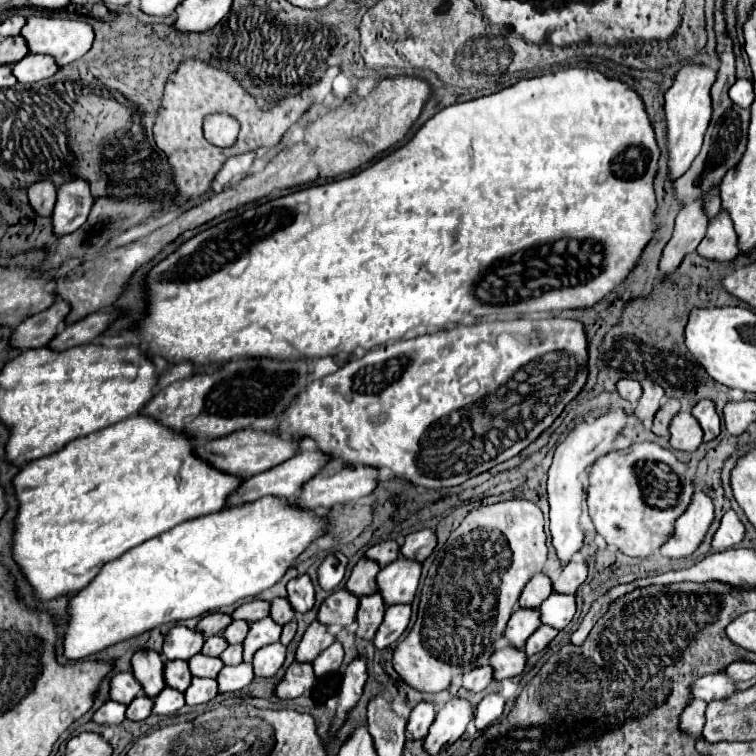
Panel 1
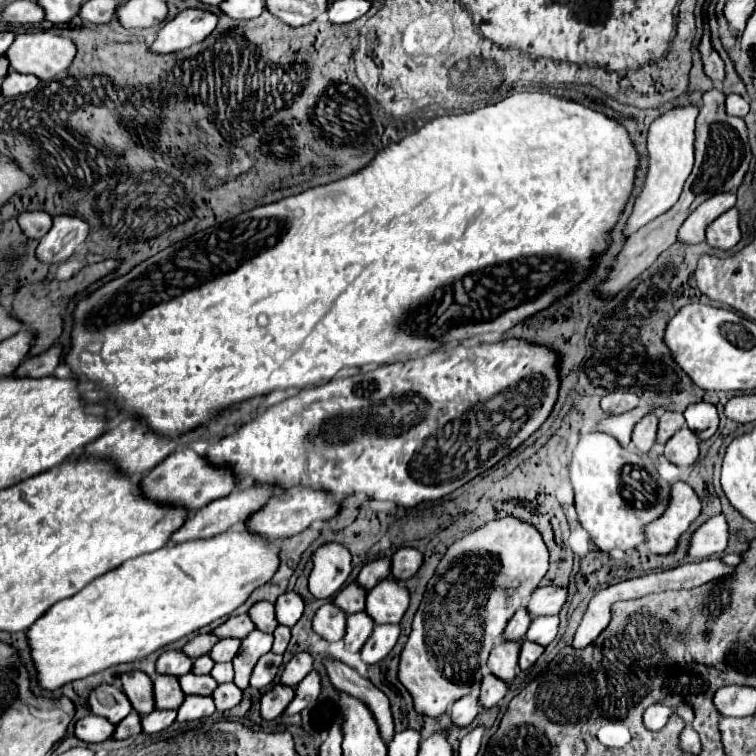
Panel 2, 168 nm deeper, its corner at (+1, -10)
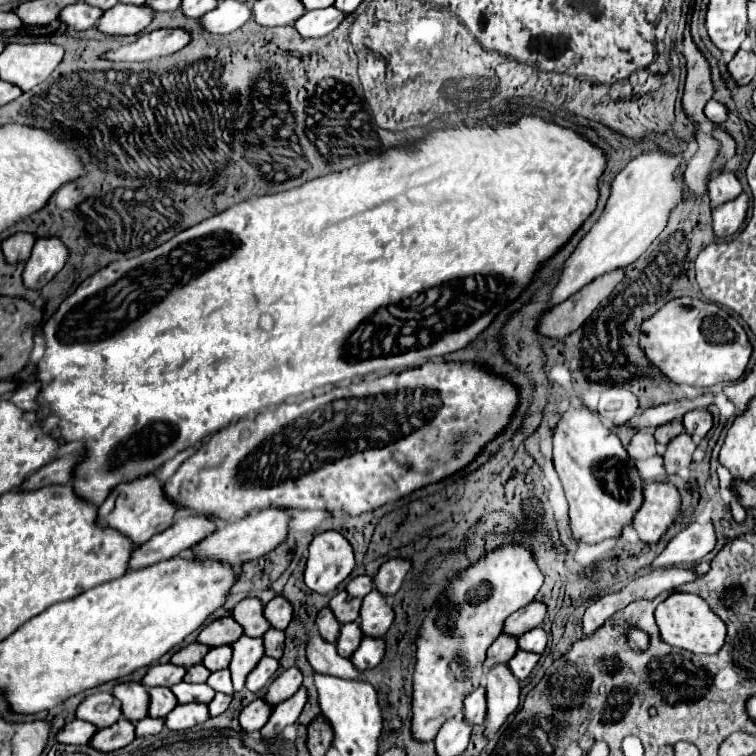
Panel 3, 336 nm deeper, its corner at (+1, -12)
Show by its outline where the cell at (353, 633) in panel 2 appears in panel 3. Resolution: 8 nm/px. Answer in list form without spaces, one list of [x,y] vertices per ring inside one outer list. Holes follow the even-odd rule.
[[[357,622],[343,624],[341,634],[337,638],[337,652],[341,652],[341,656],[345,656],[345,658],[351,658],[351,654],[361,644],[361,638],[363,638],[363,632],[361,632]]]

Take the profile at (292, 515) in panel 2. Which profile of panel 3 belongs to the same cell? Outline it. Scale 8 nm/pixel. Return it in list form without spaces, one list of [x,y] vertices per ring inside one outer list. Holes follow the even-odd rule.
[[[261,508],[261,510],[251,512],[249,516],[237,520],[237,522],[225,522],[223,526],[219,526],[217,532],[213,532],[209,538],[205,538],[201,544],[195,546],[195,554],[201,558],[205,556],[205,560],[217,558],[217,560],[223,560],[229,564],[259,558],[259,556],[271,552],[273,548],[277,548],[281,542],[285,542],[287,532],[289,532],[289,522],[291,522],[289,510]]]

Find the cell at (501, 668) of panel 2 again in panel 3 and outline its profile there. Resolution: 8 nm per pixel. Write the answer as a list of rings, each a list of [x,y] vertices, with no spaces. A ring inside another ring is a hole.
[[[497,664],[485,674],[487,688],[487,724],[485,736],[495,734],[501,724],[519,706],[519,680],[509,672],[507,664]]]

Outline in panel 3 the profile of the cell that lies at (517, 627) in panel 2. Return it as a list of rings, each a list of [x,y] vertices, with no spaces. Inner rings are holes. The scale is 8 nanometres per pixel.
[[[501,632],[501,636],[489,646],[487,650],[487,666],[495,666],[495,664],[505,664],[513,658],[513,654],[517,652],[517,640],[515,636],[505,636],[505,632]]]

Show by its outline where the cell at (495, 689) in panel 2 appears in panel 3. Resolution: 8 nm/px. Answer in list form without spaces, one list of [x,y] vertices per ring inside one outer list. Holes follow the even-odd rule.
[[[477,688],[465,698],[465,720],[469,724],[485,722],[485,688]]]

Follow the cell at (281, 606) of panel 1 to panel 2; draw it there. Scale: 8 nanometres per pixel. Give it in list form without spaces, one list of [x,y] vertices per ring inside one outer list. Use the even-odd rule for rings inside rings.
[[[257,602],[249,608],[249,618],[253,620],[255,628],[261,632],[271,634],[277,628],[277,620],[275,620],[275,606],[271,602]]]

